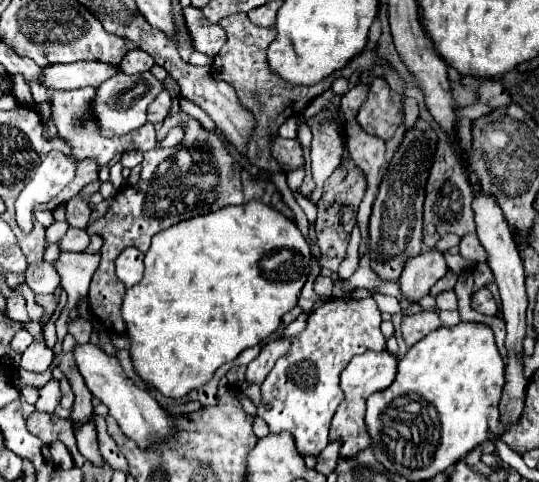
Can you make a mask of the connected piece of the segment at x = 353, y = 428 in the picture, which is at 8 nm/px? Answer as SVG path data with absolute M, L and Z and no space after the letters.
M380 350L380 352L366 352L350 360L350 364L344 368L340 376L340 388L344 392L344 402L338 406L334 418L332 418L332 428L330 428L330 440L342 440L340 456L352 456L358 454L360 450L368 448L372 438L368 434L364 414L366 414L366 398L378 390L388 388L394 378L396 378L396 368L398 360L392 352Z

